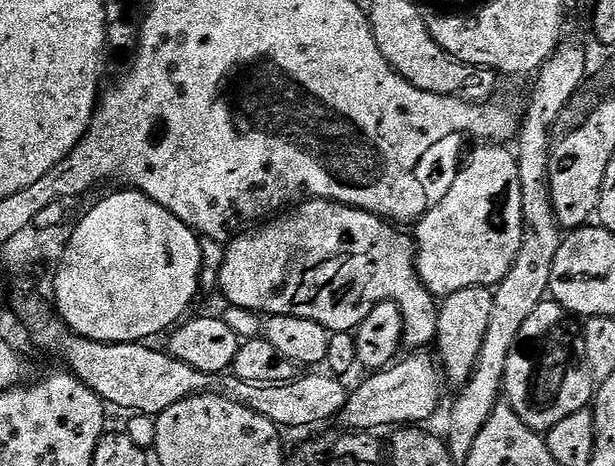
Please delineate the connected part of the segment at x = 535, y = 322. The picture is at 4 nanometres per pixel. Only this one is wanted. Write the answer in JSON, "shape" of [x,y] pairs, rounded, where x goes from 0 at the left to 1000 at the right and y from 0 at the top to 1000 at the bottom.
{"shape":[[[883,646],[862,672],[847,702],[842,742],[831,764],[829,785],[818,811],[818,828],[823,833],[823,852],[826,843],[824,871],[831,873],[841,895],[867,925],[891,929],[896,916],[898,923],[909,918],[914,903],[920,903],[928,891],[945,888],[964,863],[966,807],[956,790],[953,740],[945,704],[940,693],[937,702],[935,691],[938,693],[938,687],[909,650]]]}

